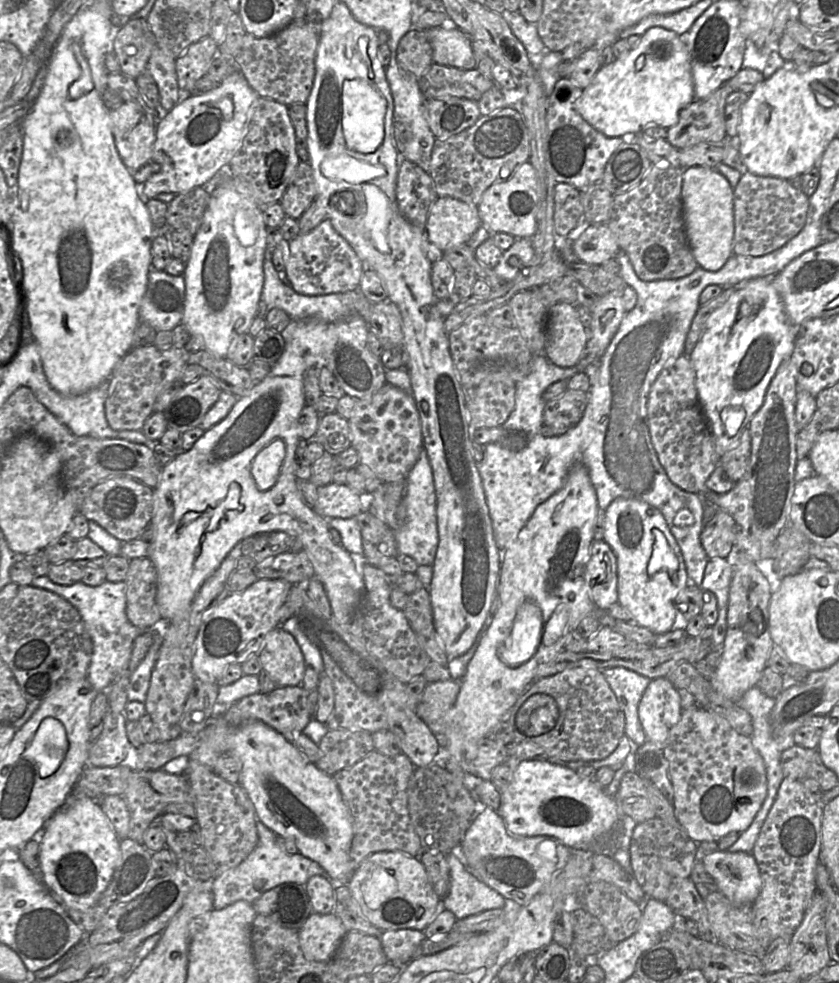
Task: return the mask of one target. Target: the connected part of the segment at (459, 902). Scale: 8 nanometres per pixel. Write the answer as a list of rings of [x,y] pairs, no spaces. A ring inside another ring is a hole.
[[[446,854],[450,869],[450,890],[442,899],[442,907],[463,919],[486,910],[503,909],[506,899],[476,878],[453,854]]]

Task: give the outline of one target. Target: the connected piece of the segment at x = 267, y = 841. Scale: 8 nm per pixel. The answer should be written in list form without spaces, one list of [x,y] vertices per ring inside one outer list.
[[[256,816],[258,844],[249,856],[238,866],[231,868],[211,881],[214,909],[223,909],[239,900],[251,904],[266,891],[284,884],[298,883],[305,885],[314,875],[327,876],[326,871],[315,861],[301,853],[289,854],[283,850],[278,842],[278,835],[267,828]]]

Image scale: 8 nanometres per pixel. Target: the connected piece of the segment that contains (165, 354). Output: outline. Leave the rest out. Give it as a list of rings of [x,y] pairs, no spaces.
[[[151,344],[132,348],[114,368],[108,379],[107,397],[105,401],[105,416],[109,426],[116,431],[141,430],[146,419],[154,412],[153,406],[159,394],[173,381],[179,379],[182,370],[187,365],[190,352],[184,348],[171,346],[160,349]]]

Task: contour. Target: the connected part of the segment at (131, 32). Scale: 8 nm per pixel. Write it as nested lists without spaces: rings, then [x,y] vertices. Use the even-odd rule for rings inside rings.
[[[131,19],[114,39],[113,51],[121,72],[133,79],[146,72],[156,38],[146,19]]]

